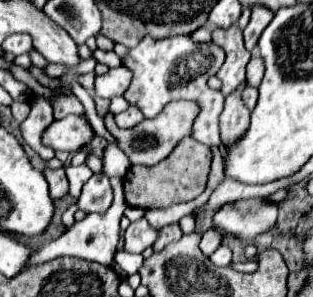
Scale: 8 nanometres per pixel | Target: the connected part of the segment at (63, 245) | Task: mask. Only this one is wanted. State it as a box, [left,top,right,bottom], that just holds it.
[27,178,127,266]

